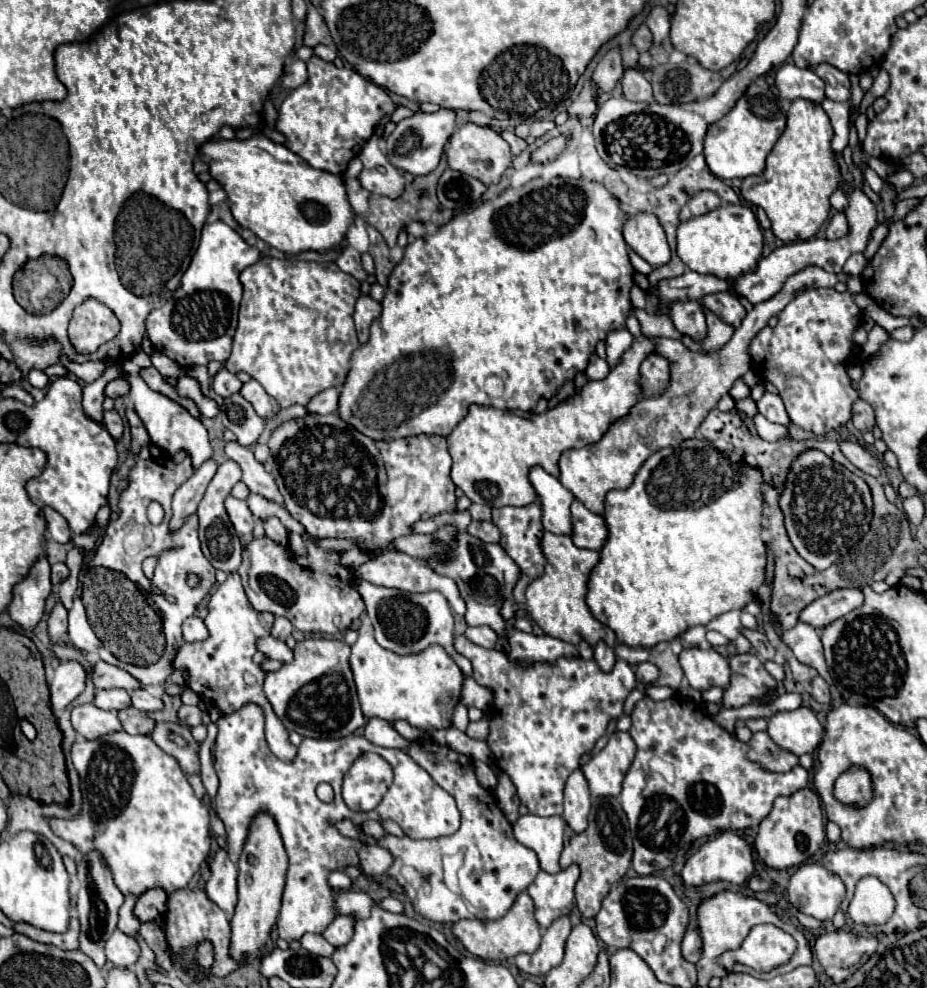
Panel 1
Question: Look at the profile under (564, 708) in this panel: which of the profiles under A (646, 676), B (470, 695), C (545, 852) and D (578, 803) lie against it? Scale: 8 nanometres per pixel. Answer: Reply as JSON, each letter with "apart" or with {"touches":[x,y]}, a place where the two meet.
{"A":{"touches":[634,675]},"B":{"touches":[487,688]},"C":{"touches":[544,816]},"D":{"touches":[563,789]}}

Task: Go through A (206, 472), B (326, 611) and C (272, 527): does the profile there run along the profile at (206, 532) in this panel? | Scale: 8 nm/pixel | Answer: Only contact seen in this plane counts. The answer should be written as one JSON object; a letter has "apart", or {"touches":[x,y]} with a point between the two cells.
{"A":{"touches":[205,489]},"B":{"touches":[241,557]},"C":"apart"}

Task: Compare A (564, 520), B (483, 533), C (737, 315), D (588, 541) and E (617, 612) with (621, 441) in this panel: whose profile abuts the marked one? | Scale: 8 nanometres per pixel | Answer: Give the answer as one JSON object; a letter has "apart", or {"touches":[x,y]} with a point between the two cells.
{"A":{"touches":[565,487]},"B":"apart","C":{"touches":[741,321]},"D":{"touches":[587,507]},"E":{"touches":[640,467]}}

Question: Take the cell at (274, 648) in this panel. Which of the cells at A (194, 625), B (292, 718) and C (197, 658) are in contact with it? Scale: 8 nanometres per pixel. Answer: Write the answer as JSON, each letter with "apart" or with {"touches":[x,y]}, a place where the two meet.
{"A":"apart","B":{"touches":[292,658]},"C":{"touches":[259,639]}}

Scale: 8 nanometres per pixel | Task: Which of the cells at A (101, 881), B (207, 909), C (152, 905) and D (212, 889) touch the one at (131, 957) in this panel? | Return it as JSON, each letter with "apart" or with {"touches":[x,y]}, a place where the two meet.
{"A":{"touches":[104,946]},"B":"apart","C":"apart","D":"apart"}

